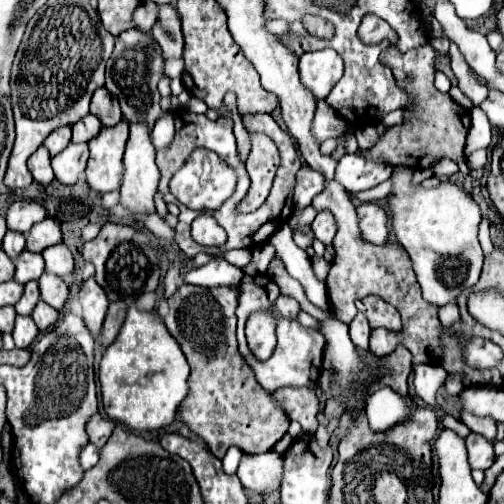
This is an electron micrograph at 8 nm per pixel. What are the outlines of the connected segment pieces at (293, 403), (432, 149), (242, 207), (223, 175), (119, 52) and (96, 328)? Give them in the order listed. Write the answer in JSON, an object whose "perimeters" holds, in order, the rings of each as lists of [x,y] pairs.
{"perimeters":[[[[280,388],[272,394],[278,406],[284,410],[288,420],[296,420],[306,434],[314,434],[318,428],[316,414],[318,414],[318,398],[314,390],[292,390]]],[[[430,44],[414,48],[406,54],[398,54],[392,48],[382,54],[382,62],[392,68],[398,86],[402,86],[402,90],[408,92],[410,104],[408,108],[404,108],[404,122],[386,128],[372,148],[358,150],[360,156],[386,166],[406,166],[414,170],[432,168],[432,164],[436,164],[442,158],[450,158],[456,164],[466,162],[464,146],[466,146],[470,112],[464,110],[460,104],[456,104],[450,98],[450,94],[442,94],[434,88],[434,72],[436,72],[434,60],[436,50]]],[[[250,134],[252,150],[246,160],[246,170],[250,174],[250,190],[238,204],[238,212],[254,212],[268,196],[276,166],[280,164],[280,154],[276,144],[264,134]]],[[[194,148],[192,154],[186,158],[184,166],[172,176],[170,192],[188,208],[192,210],[216,210],[235,190],[237,176],[233,168],[229,167],[218,154],[208,148]]],[[[130,28],[122,32],[116,38],[116,48],[112,52],[112,58],[108,60],[108,78],[106,88],[118,98],[122,108],[122,118],[126,122],[146,122],[152,130],[154,122],[162,116],[160,108],[160,92],[158,92],[158,80],[164,76],[164,56],[162,48],[156,44],[156,40],[140,32],[138,28]]],[[[90,278],[90,280],[86,280],[82,284],[82,288],[80,288],[80,304],[82,304],[84,324],[88,326],[90,334],[98,342],[102,322],[104,322],[104,316],[106,316],[106,310],[108,310],[108,298],[106,298],[104,290],[100,290],[100,286],[96,284],[94,278]]]]}

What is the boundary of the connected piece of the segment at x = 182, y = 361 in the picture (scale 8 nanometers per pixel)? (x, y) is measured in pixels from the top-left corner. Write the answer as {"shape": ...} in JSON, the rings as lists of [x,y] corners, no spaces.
{"shape":[[[130,306],[120,334],[116,336],[114,344],[108,346],[100,362],[100,390],[102,390],[104,412],[108,414],[110,420],[124,424],[126,428],[136,430],[136,432],[164,428],[174,422],[176,410],[188,394],[188,372],[190,368],[178,342],[168,334],[160,318],[154,312],[142,312],[136,306]]]}

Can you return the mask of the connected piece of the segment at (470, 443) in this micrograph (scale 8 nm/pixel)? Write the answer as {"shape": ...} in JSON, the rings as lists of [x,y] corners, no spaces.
{"shape":[[[470,434],[466,438],[468,464],[472,470],[486,470],[494,464],[494,446],[482,434]]]}

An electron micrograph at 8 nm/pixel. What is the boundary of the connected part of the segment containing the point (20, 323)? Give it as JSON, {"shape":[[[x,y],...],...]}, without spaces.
{"shape":[[[16,316],[16,326],[12,334],[14,334],[16,348],[30,348],[32,342],[38,338],[40,330],[36,328],[30,316]]]}

